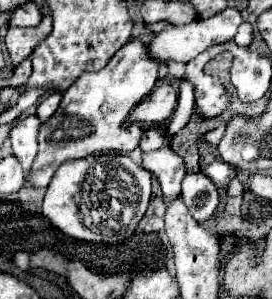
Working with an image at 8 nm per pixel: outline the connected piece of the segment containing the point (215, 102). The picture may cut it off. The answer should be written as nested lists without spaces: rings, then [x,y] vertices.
[[[224,42],[220,46],[208,48],[208,50],[196,56],[194,60],[190,60],[188,66],[186,66],[186,80],[190,80],[194,84],[198,108],[208,118],[218,116],[220,112],[224,112],[226,106],[228,106],[228,102],[230,102],[230,96],[226,94],[222,82],[216,80],[216,78],[212,78],[212,76],[206,76],[202,72],[202,68],[206,66],[208,60],[212,60],[220,52],[228,50],[240,50],[240,54],[244,54],[244,58],[250,58],[252,56],[248,52],[248,48],[240,48],[235,42]]]

